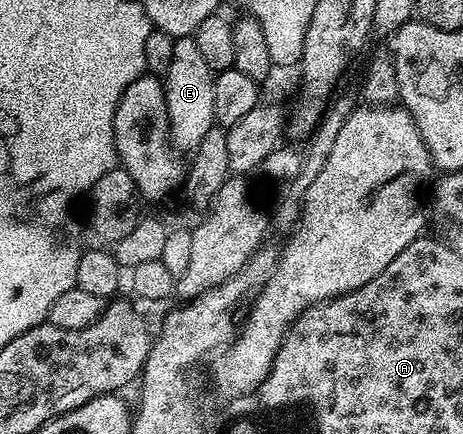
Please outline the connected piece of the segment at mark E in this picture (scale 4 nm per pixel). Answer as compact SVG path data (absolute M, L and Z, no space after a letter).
M195 37L177 38L171 43L172 55L168 58L168 71L162 74L168 125L172 131L172 145L177 151L195 151L202 144L206 132L216 122L214 112L214 84L216 79L210 64L202 57Z

